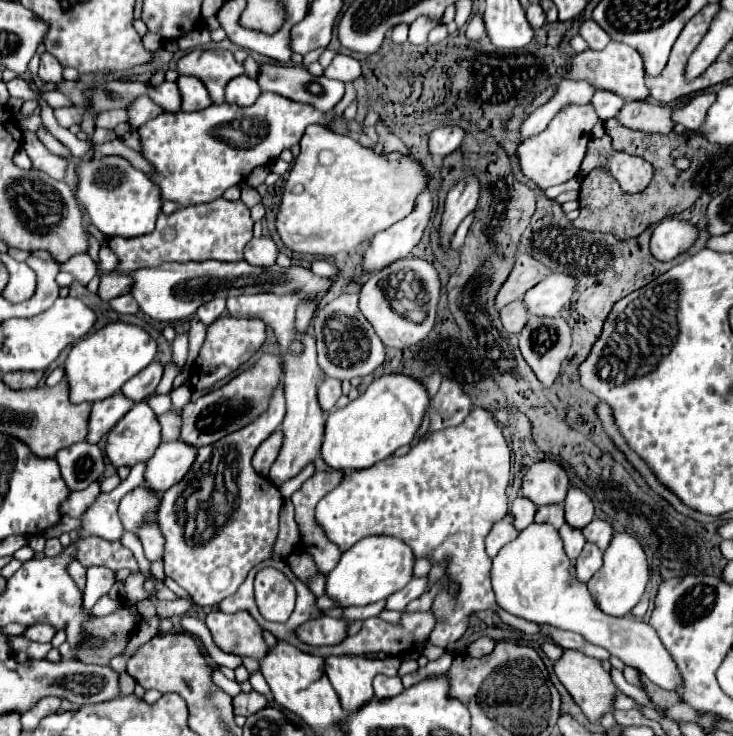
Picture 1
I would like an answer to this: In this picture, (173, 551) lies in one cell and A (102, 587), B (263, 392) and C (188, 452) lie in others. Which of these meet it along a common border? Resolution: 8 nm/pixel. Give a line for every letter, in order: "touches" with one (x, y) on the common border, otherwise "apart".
A: apart
B: touches (248, 424)
C: touches (185, 473)

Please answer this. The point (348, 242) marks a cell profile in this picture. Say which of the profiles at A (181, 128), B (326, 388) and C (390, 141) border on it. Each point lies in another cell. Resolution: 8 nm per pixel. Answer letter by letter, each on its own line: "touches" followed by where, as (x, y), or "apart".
A: touches (308, 126)
B: apart
C: touches (396, 150)

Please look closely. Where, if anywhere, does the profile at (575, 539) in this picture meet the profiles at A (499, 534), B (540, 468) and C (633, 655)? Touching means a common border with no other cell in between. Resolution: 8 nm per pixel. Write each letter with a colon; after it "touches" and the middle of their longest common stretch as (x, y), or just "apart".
A: apart
B: apart
C: touches (564, 548)

